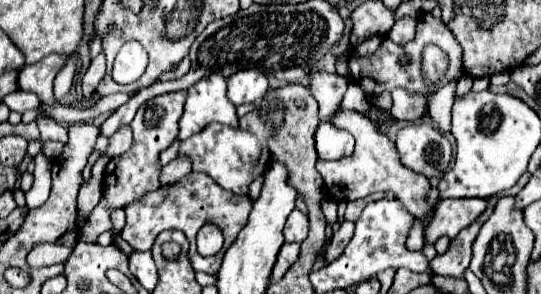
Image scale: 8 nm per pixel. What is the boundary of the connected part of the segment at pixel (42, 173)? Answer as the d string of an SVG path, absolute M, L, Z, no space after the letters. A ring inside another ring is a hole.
M37 153L35 157L35 181L33 187L25 193L27 197L27 209L31 207L41 207L47 197L49 197L49 189L51 189L51 163L49 159L41 153Z

